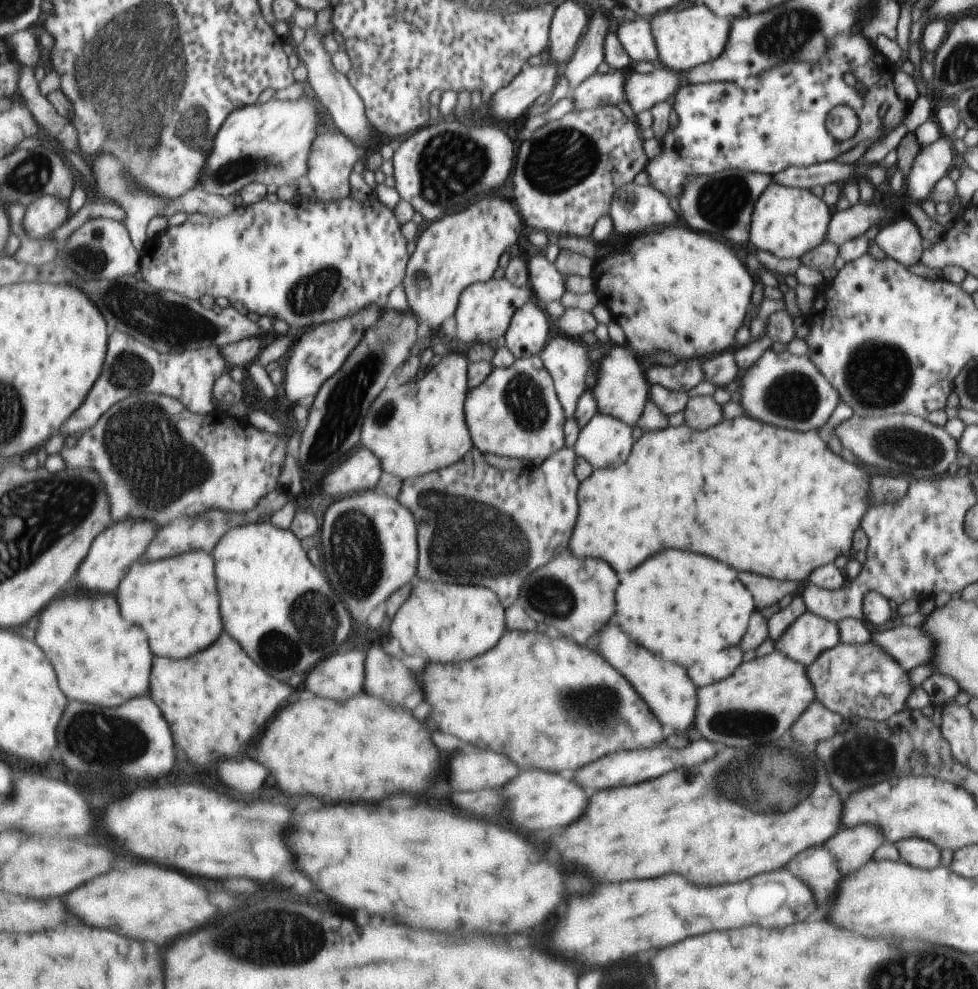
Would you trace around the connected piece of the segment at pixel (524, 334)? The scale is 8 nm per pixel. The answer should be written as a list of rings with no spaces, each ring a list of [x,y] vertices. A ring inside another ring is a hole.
[[[525,302],[511,318],[511,324],[504,336],[504,346],[514,359],[538,355],[543,350],[543,342],[547,336],[547,322],[543,314],[533,306],[533,302]]]

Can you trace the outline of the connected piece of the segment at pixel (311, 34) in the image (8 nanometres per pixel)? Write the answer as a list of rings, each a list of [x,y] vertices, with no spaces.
[[[329,6],[317,13],[317,24],[311,30],[304,30],[303,40],[296,45],[296,56],[300,63],[307,66],[309,71],[308,83],[318,97],[320,104],[326,110],[329,119],[345,134],[349,136],[357,148],[367,148],[371,142],[371,129],[373,128],[365,116],[364,104],[361,97],[357,96],[357,90],[346,74],[339,72],[332,61],[332,54],[327,52],[323,38],[331,34],[334,29],[333,18],[334,8]]]

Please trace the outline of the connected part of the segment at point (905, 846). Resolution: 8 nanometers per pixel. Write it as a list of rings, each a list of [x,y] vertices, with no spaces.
[[[909,837],[900,840],[893,846],[896,847],[900,860],[909,864],[909,866],[913,866],[913,868],[931,870],[939,865],[940,849],[928,840]]]

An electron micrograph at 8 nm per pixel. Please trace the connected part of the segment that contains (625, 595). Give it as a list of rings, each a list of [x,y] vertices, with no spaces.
[[[665,550],[661,552],[661,556],[645,560],[645,564],[637,568],[637,572],[621,574],[621,592],[617,592],[617,616],[613,616],[611,622],[617,624],[627,636],[631,636],[633,644],[643,646],[645,650],[661,656],[663,660],[687,668],[693,662],[702,660],[701,656],[707,650],[710,655],[711,650],[721,651],[737,646],[745,630],[748,630],[747,620],[751,619],[753,603],[751,590],[747,592],[741,586],[733,568],[701,554],[691,554],[683,550]]]

